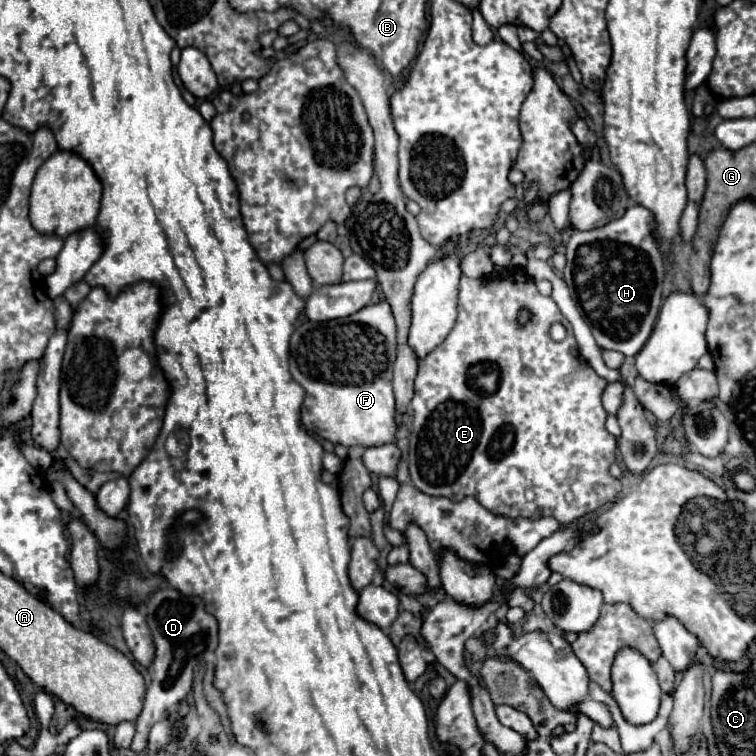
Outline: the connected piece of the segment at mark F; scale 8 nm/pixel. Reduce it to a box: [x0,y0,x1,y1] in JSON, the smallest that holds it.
[291,300,397,446]

